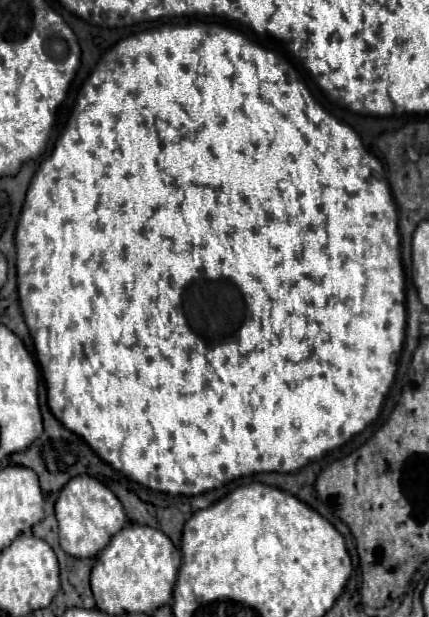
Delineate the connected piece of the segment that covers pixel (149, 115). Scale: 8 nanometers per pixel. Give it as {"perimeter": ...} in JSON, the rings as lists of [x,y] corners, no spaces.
{"perimeter":[[[208,23],[190,25],[164,25],[158,29],[146,30],[132,37],[126,37],[116,43],[90,73],[86,83],[80,89],[74,111],[56,141],[52,155],[40,165],[34,173],[30,187],[26,191],[26,199],[22,205],[22,213],[16,227],[16,267],[18,267],[18,297],[24,321],[30,329],[30,335],[36,345],[36,357],[43,379],[48,387],[48,405],[56,419],[76,435],[84,437],[86,443],[114,469],[124,473],[136,483],[142,483],[154,491],[170,493],[170,495],[200,495],[204,491],[216,489],[226,481],[246,477],[260,471],[278,471],[278,473],[294,473],[304,467],[308,461],[344,445],[352,435],[360,433],[366,425],[370,425],[382,407],[382,401],[394,381],[396,363],[394,357],[400,353],[406,333],[406,307],[404,307],[404,271],[400,251],[400,235],[398,233],[398,213],[391,190],[386,183],[382,163],[362,145],[357,132],[348,124],[324,111],[316,99],[310,95],[306,85],[302,83],[298,71],[292,67],[288,59],[282,55],[264,49],[252,43],[248,37],[234,33],[224,27],[208,27]]]}

